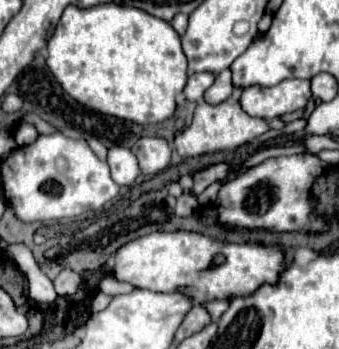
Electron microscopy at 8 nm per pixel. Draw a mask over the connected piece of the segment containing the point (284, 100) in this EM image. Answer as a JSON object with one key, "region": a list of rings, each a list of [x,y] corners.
{"region":[[[282,80],[280,84],[272,88],[262,86],[250,86],[244,88],[240,104],[242,110],[256,118],[276,118],[286,112],[294,112],[306,106],[306,102],[312,98],[310,92],[310,80]]]}

